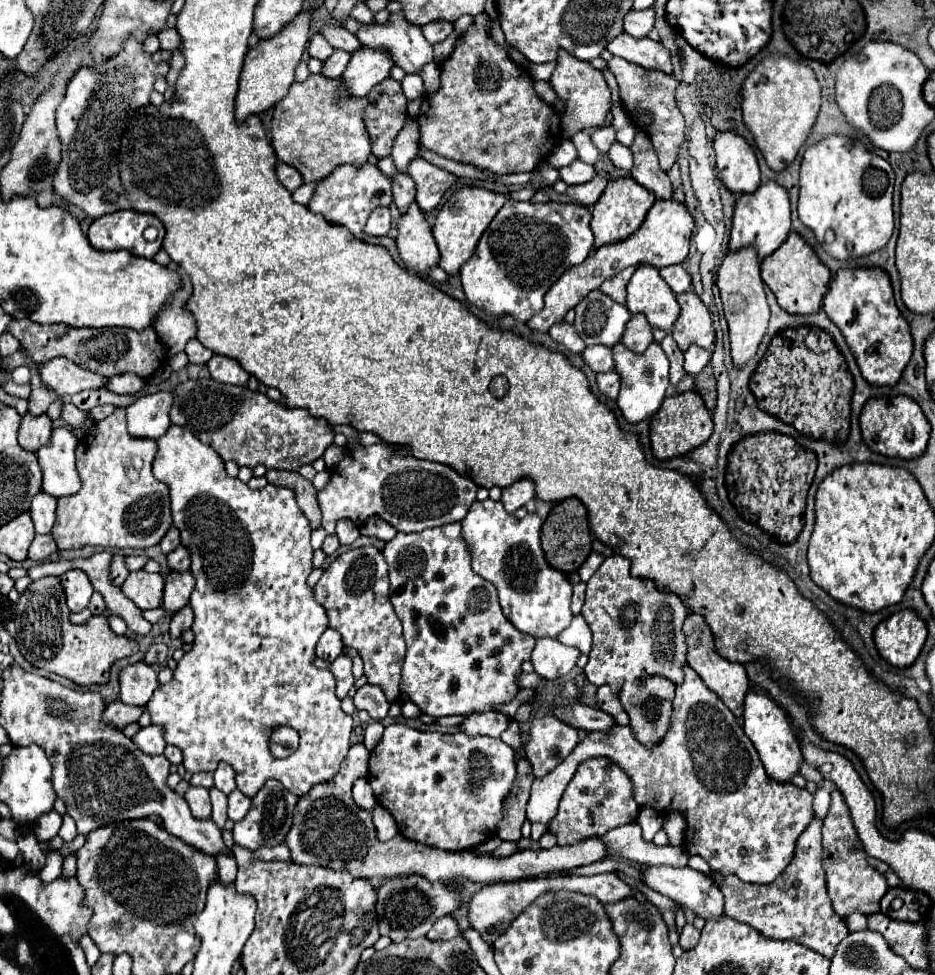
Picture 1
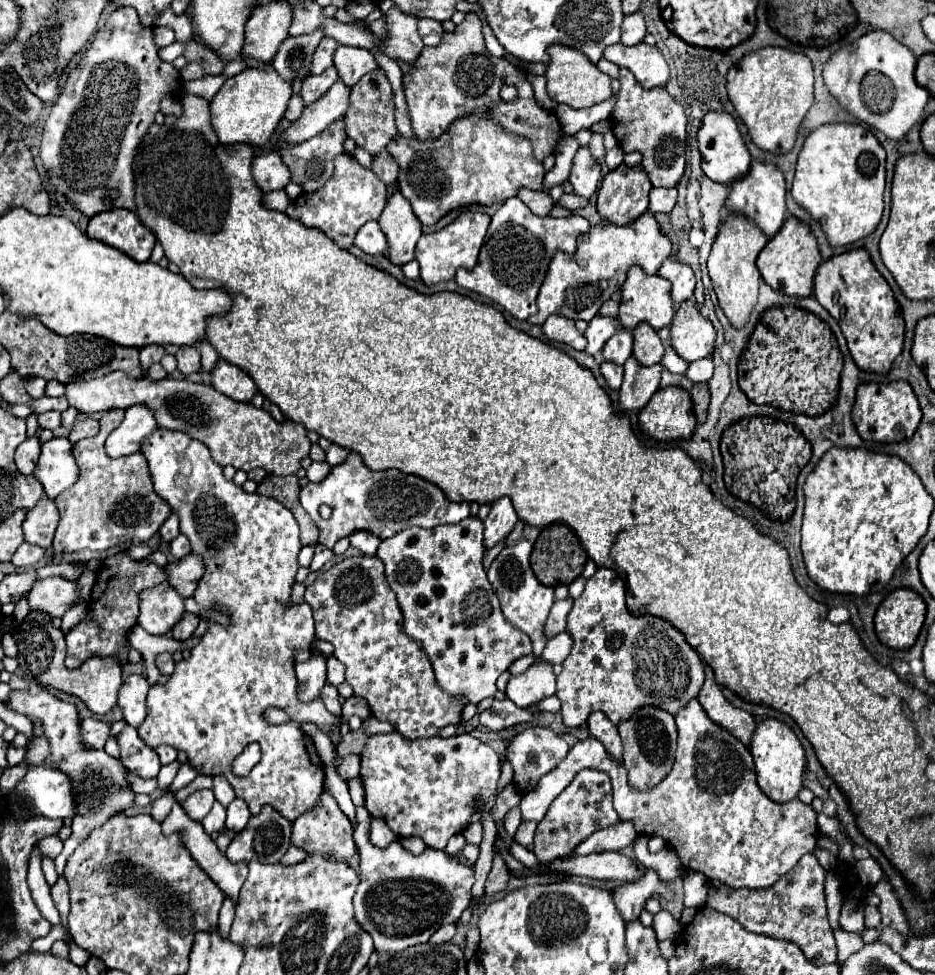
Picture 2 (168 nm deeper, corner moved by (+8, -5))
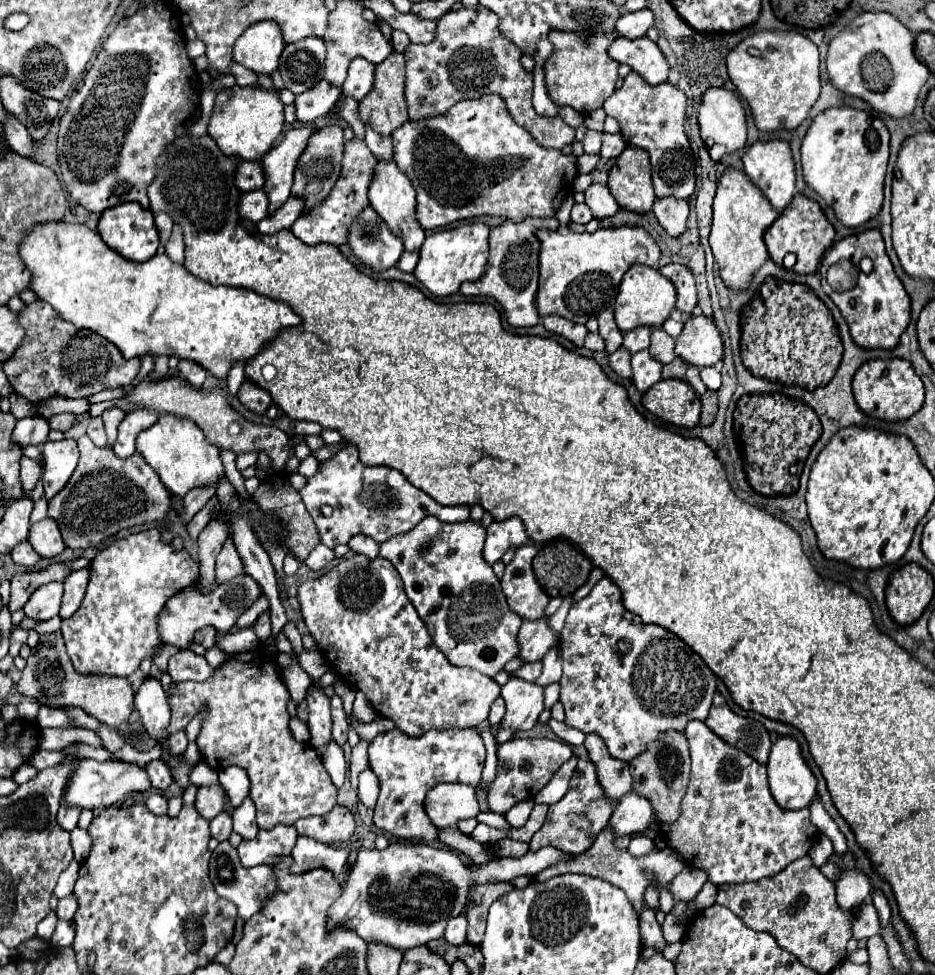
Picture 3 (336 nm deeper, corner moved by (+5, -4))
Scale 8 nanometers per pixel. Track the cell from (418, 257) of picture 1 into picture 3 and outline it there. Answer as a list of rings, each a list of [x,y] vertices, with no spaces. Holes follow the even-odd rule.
[[[395,162],[377,164],[377,178],[373,180],[373,184],[369,188],[369,204],[375,208],[379,218],[389,226],[389,230],[393,230],[393,234],[397,234],[397,238],[401,238],[405,252],[419,252],[419,248],[425,242],[425,230],[421,230],[421,226],[417,226],[417,218],[413,218],[415,190],[413,190],[413,184],[409,182],[409,178],[397,168]]]

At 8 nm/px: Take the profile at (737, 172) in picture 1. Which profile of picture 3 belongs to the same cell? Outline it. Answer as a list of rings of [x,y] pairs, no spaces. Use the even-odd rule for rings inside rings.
[[[709,88],[701,100],[699,128],[701,128],[701,138],[713,162],[721,162],[723,156],[741,150],[747,142],[747,124],[745,124],[745,110],[737,94],[725,88]]]

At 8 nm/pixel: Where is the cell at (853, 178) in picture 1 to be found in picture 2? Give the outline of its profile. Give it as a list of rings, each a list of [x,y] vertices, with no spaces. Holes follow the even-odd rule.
[[[826,123],[814,129],[798,155],[796,175],[792,183],[792,197],[812,213],[814,219],[824,223],[832,247],[842,247],[870,235],[882,219],[882,193],[886,183],[886,151],[874,133],[858,123]]]

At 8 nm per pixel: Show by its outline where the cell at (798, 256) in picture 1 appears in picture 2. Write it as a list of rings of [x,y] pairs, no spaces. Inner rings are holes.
[[[792,215],[786,217],[780,231],[766,243],[766,247],[758,255],[758,267],[764,281],[778,291],[786,291],[788,295],[810,295],[814,285],[814,275],[820,263],[822,255],[814,233],[806,223],[802,223]]]

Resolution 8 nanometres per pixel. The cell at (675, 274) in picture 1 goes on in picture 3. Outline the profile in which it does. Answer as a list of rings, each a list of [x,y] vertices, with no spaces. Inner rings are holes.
[[[667,264],[667,266],[659,268],[659,272],[663,276],[667,276],[677,288],[677,306],[675,308],[685,314],[691,314],[697,304],[697,288],[695,288],[697,284],[695,284],[691,270],[681,264]]]

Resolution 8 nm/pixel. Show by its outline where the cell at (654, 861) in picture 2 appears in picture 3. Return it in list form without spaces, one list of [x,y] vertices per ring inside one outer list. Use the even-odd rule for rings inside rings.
[[[653,881],[645,892],[645,902],[650,909],[656,911],[659,907],[659,893],[658,887],[655,881]]]

